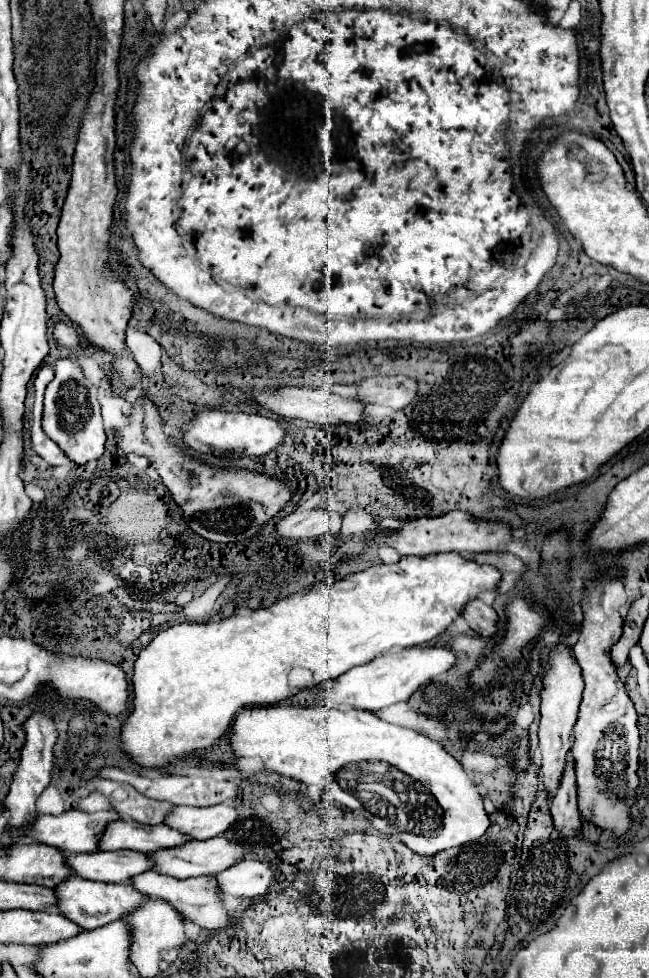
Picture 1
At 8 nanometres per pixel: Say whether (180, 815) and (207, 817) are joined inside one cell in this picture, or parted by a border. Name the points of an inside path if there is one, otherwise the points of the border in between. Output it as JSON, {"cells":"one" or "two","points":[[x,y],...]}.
{"cells":"one","points":[[194,815]]}

